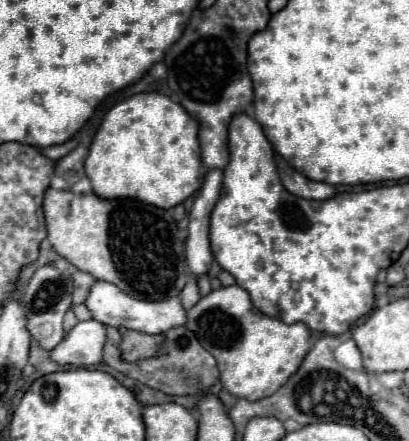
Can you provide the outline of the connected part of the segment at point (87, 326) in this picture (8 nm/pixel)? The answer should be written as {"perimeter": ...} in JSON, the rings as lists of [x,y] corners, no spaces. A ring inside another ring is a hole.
{"perimeter":[[[96,320],[78,322],[70,334],[52,350],[52,360],[58,364],[92,366],[100,364],[106,344],[106,326]]]}

